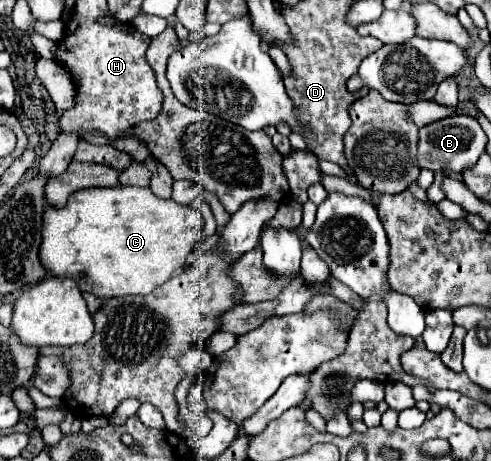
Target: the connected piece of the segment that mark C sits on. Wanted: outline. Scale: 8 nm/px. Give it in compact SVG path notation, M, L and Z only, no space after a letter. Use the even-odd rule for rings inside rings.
M114 186L114 188L86 188L80 192L74 192L68 198L68 204L64 208L46 208L44 214L44 234L42 234L42 246L40 246L40 260L44 262L44 268L50 270L54 276L64 276L64 278L74 278L80 286L82 292L92 292L102 300L108 300L112 296L128 296L128 294L150 294L154 288L162 286L164 282L168 282L176 272L184 270L184 266L188 264L188 258L192 256L192 252L198 248L200 240L202 240L202 232L204 232L204 218L202 214L192 208L192 206L182 206L178 202L174 202L172 198L164 200L154 196L154 192L150 188L136 188L136 186Z

